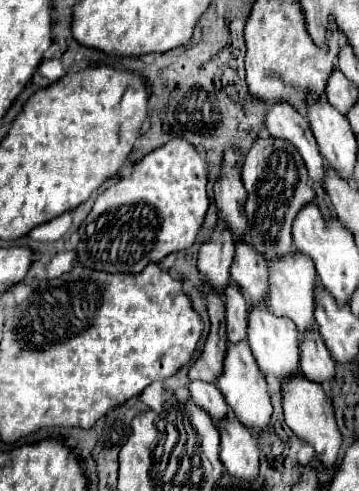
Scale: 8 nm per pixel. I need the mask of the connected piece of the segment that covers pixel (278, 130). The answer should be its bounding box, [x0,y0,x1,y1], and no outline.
[263,101,331,217]

